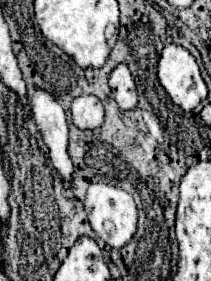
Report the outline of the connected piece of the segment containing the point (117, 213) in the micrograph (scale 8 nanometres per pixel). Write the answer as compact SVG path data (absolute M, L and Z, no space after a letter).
M106 183L88 187L84 207L94 233L112 249L122 249L136 233L138 211L130 193Z

